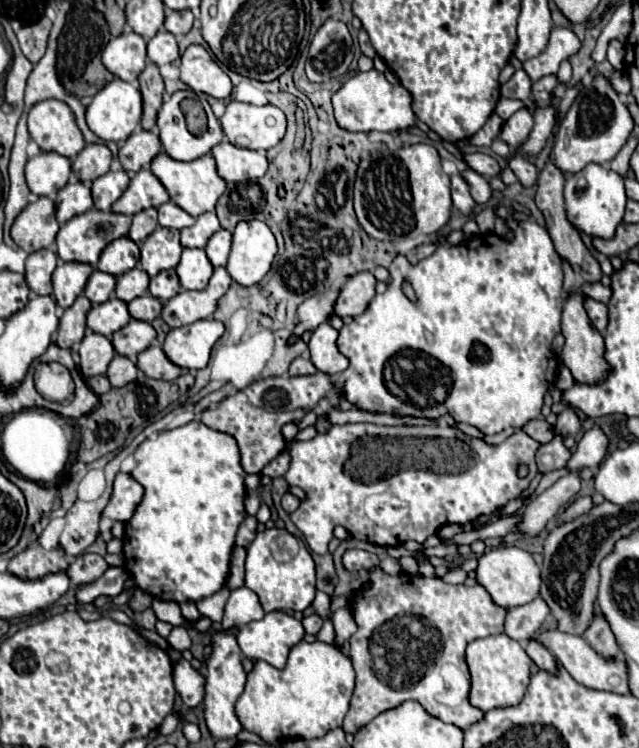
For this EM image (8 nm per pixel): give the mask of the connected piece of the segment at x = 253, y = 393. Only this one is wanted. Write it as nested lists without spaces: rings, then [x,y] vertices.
[[[317,372],[313,376],[279,376],[279,378],[263,378],[263,380],[257,380],[253,384],[249,384],[245,390],[225,398],[221,402],[219,408],[215,410],[205,410],[201,414],[201,422],[217,432],[225,432],[229,436],[235,438],[237,446],[239,446],[239,452],[241,452],[241,468],[247,472],[247,474],[259,474],[263,470],[265,464],[269,464],[273,458],[277,458],[283,448],[285,448],[285,440],[283,438],[271,438],[271,428],[279,428],[279,426],[271,426],[271,422],[279,422],[279,416],[281,416],[281,422],[287,424],[287,422],[299,422],[303,418],[305,412],[309,410],[315,410],[317,402],[321,398],[327,398],[331,392],[333,392],[333,380],[329,374],[323,374],[323,372]]]

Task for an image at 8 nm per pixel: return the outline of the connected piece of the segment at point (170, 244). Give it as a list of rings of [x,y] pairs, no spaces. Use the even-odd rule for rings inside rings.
[[[157,226],[141,246],[141,266],[149,276],[161,270],[177,268],[183,246],[179,244],[179,230]]]

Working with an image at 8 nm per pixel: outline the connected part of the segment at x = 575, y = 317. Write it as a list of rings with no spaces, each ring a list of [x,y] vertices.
[[[581,292],[569,294],[565,298],[563,322],[561,322],[561,334],[565,336],[565,346],[563,346],[563,350],[559,354],[559,360],[561,360],[563,366],[567,366],[571,370],[575,382],[595,384],[595,382],[601,382],[605,378],[605,374],[609,372],[609,366],[603,360],[603,352],[605,352],[603,336],[593,328],[587,312],[583,308],[583,302],[585,302],[585,294],[581,294]]]

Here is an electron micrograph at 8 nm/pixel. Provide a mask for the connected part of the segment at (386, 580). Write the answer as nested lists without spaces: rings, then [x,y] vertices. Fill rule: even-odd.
[[[379,566],[371,568],[369,584],[369,588],[359,590],[349,602],[353,618],[359,626],[359,630],[349,638],[349,656],[355,666],[357,682],[343,730],[353,732],[359,726],[369,724],[381,712],[393,710],[407,700],[419,702],[429,716],[439,718],[445,724],[453,724],[461,730],[467,730],[469,726],[483,720],[483,712],[471,706],[469,698],[463,698],[455,706],[447,706],[435,700],[431,674],[437,674],[437,668],[443,664],[453,664],[461,670],[467,670],[467,644],[477,638],[499,634],[499,630],[503,632],[507,610],[497,606],[481,584],[471,588],[463,584],[453,586],[437,576],[413,578],[405,572],[391,576]],[[391,620],[395,620],[393,632],[377,630]]]

